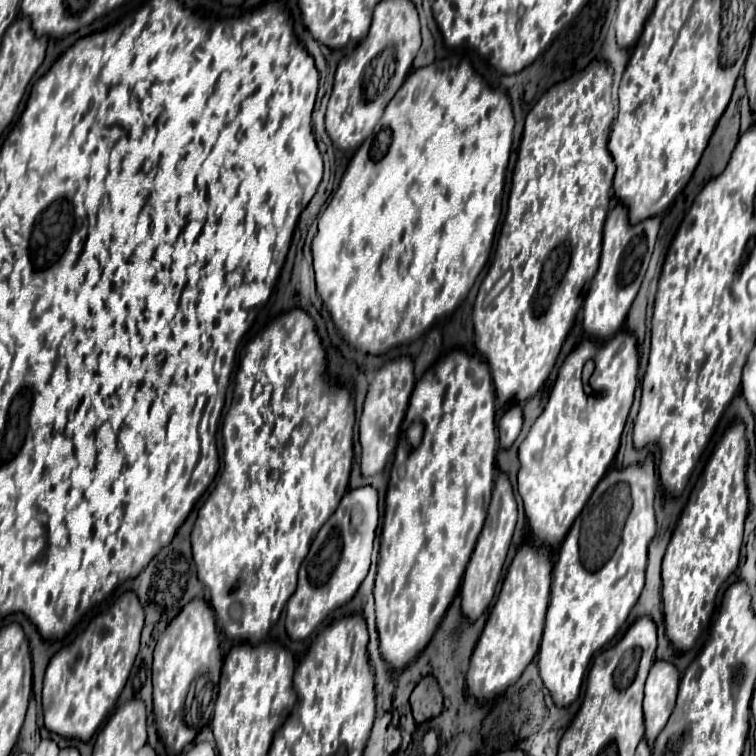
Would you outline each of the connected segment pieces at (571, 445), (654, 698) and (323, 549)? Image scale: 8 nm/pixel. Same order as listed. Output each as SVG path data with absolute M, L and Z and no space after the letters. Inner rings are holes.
M624 330L606 346L594 346L590 340L584 340L564 360L544 408L548 412L534 422L534 432L530 428L520 444L518 492L524 500L528 526L546 548L556 548L564 542L570 526L608 472L620 448L620 436L638 386L636 374L638 350L636 338L630 332ZM590 358L596 362L596 370L590 378L590 392L584 392L582 366Z
M654 662L648 680L646 680L646 696L644 696L644 724L646 724L646 742L652 748L656 736L664 730L678 694L680 674L676 666L670 662Z
M372 486L348 490L338 510L318 532L298 574L298 588L286 606L286 632L292 640L306 640L332 610L348 604L370 570L372 544L378 526L378 492Z

